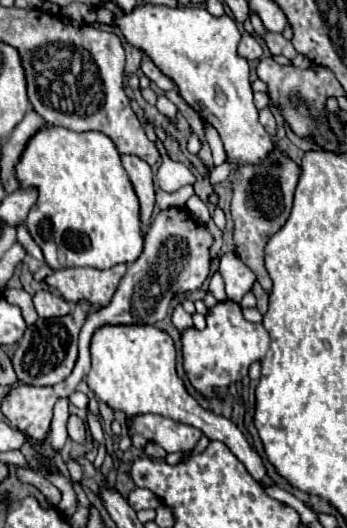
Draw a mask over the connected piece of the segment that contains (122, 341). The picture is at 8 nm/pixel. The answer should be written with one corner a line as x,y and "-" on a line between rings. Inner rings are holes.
102,325
92,335
90,353
92,369
86,375
86,383
100,401
110,405
114,411
124,411
126,415
154,413
192,425
208,439
222,441
260,485
274,485
260,455
248,445
240,429
230,419
202,409
186,393
182,379
176,375
176,349
168,333
160,331
156,325

